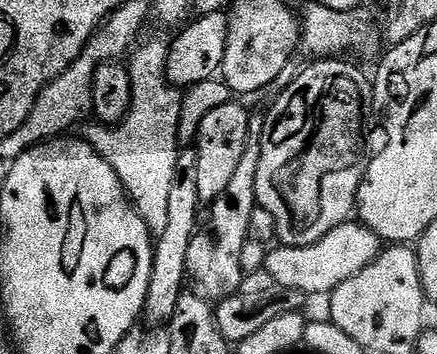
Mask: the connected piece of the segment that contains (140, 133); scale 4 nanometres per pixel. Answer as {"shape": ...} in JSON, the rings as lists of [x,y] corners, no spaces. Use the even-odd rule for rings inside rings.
{"shape":[[[158,39],[144,43],[128,59],[132,81],[130,112],[113,129],[102,129],[92,143],[106,158],[108,165],[112,165],[116,177],[120,177],[122,188],[146,226],[157,233],[168,225],[168,192],[180,150],[178,126],[183,96],[179,88],[166,80],[167,44]]]}

